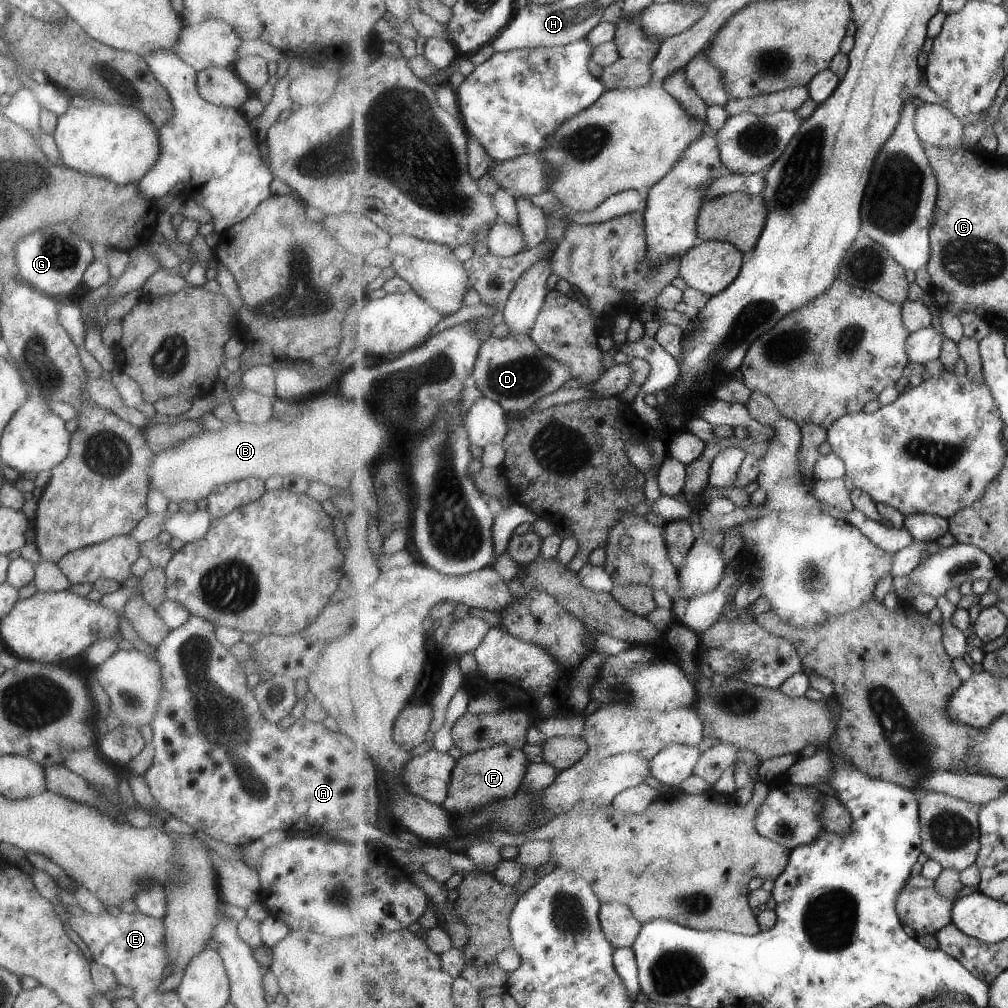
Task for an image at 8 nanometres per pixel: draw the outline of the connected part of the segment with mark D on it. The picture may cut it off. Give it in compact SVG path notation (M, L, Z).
M527 335L508 336L506 338L489 337L478 350L476 365L474 366L475 382L483 391L485 397L498 402L509 413L533 409L541 398L562 388L563 382L572 379L570 366L549 355Z

